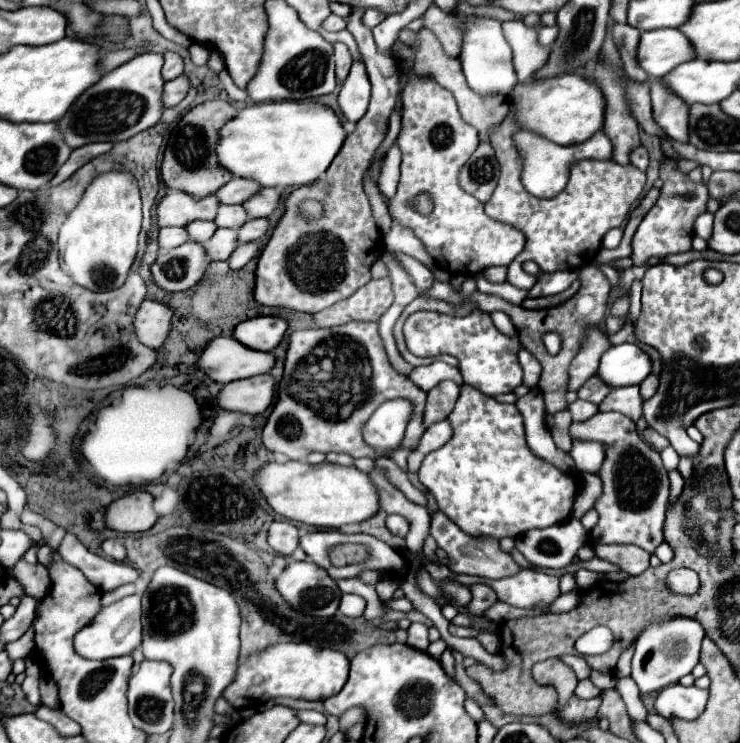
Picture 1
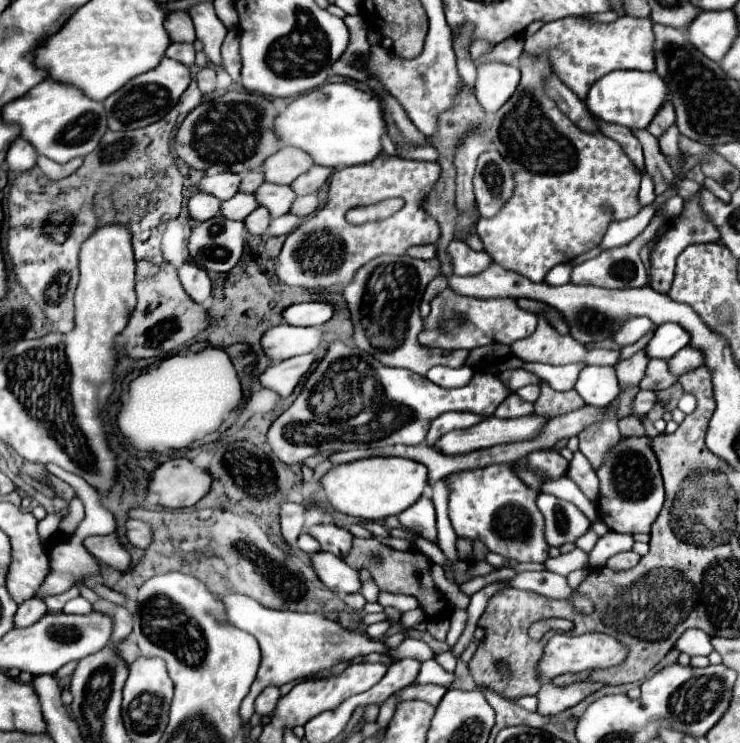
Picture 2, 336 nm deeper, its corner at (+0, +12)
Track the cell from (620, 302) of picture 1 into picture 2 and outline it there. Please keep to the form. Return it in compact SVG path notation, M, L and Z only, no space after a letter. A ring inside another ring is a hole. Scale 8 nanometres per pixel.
M630 316L628 320L624 320L616 332L614 332L614 342L618 342L620 346L632 344L636 342L642 334L646 334L652 328L652 322L646 316Z

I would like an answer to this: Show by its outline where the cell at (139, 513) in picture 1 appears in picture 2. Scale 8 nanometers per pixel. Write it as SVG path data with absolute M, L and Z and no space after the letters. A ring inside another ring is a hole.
M172 458L160 464L148 482L148 490L160 496L164 508L186 508L194 506L212 484L212 476L196 468L186 458Z

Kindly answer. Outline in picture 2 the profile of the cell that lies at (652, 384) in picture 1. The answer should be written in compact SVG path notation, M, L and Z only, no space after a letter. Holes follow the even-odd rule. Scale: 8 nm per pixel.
M682 348L680 352L676 352L670 360L668 360L668 370L672 372L672 376L680 378L682 374L686 374L692 368L702 366L702 356L700 352L696 352L694 348Z

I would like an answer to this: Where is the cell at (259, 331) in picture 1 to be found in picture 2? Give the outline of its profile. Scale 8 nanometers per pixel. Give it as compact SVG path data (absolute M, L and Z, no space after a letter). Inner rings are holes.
M308 302L292 304L282 310L282 322L290 326L320 326L332 316L332 304L328 302Z

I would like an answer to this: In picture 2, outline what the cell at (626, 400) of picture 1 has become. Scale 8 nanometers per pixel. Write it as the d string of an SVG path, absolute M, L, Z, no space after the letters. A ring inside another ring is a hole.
M650 360L648 368L644 372L644 378L640 380L640 388L644 390L666 390L676 382L676 378L668 372L666 360Z

